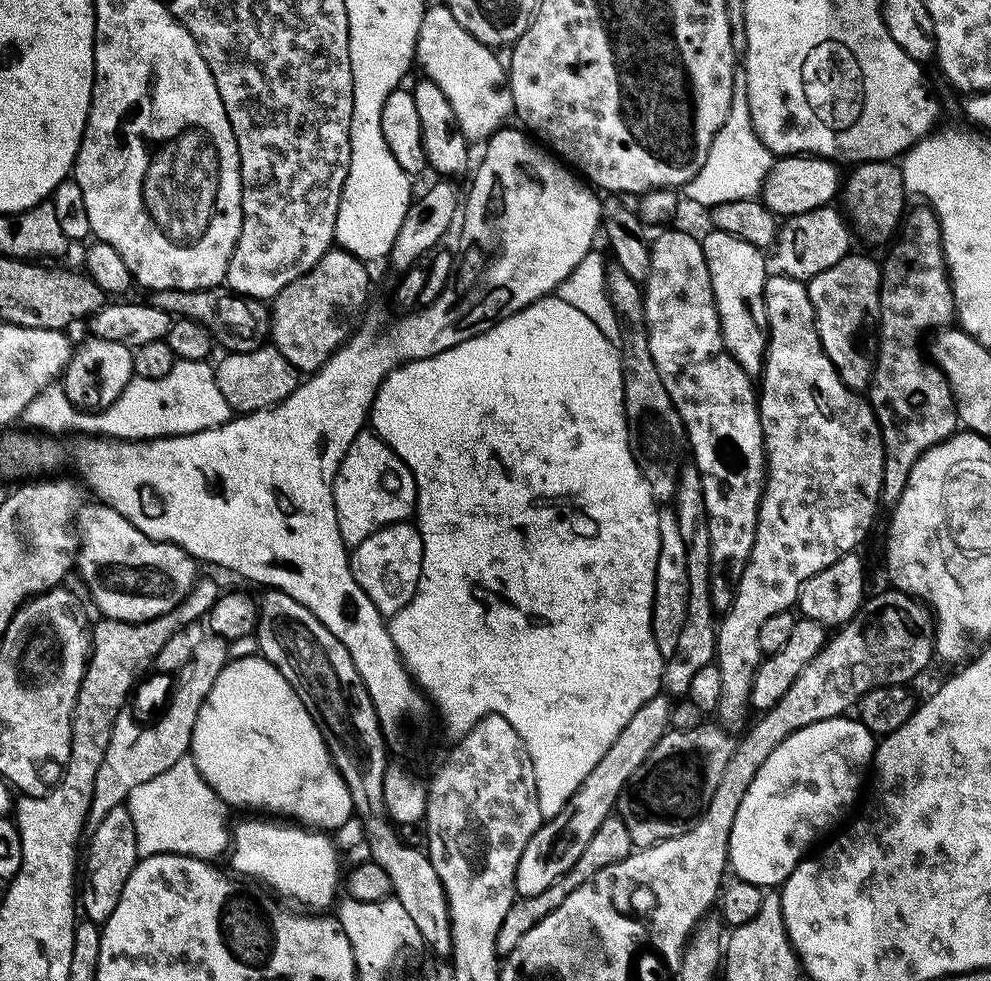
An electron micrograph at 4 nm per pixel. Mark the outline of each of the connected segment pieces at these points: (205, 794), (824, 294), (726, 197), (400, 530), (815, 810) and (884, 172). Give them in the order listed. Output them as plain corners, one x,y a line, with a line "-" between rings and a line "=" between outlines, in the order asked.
191,755
183,756
170,770
162,770
158,778
150,778
150,782
142,782
142,786
134,786
130,790
126,806
130,810
130,818
134,822
136,835
136,850
141,857
154,854
173,852
179,856
197,856
199,860
215,861
215,856
220,856
230,848
230,820
224,817
226,811
216,791
202,778
198,766
=
849,254
844,256
836,265
830,266
824,273
820,273
812,280
807,281
808,293
816,314
816,329
820,334
824,352
834,362
838,374
848,388
864,390
864,387
867,384
869,387
874,380
873,361
860,349
860,331
871,320
873,323
880,314
880,269
881,265
877,261
875,264
866,256
=
737,70
732,75
730,114
726,114
726,122
722,122
710,146
710,154
706,154
706,162
702,162
702,170
698,170
698,174
694,174
692,181
684,185
683,195
700,202
709,210
717,204
759,197
766,174
773,163
773,153
769,152
768,147
761,142
758,134
752,129
752,119
748,113
746,78
743,71
=
415,523
391,524
366,538
351,549
350,559
354,582
362,586
366,598
374,602
386,618
399,614
414,598
422,574
422,538
=
847,715
835,716
802,726
802,730
790,734
773,750
770,758
762,762
758,774
754,774
754,782
750,782
746,794
742,794
742,802
738,806
738,814
734,814
734,826
730,830
728,863
731,871
736,871
735,879
757,884
765,890
783,885
784,879
809,855
808,847
851,810
852,803
860,796
864,767
873,763
877,741
874,733
859,719
848,719
=
863,161
859,163
857,168
850,176
845,179
842,188
842,200
844,196
843,209
855,230
866,240
876,240
884,235
888,236
893,231
897,231
901,220
903,219
906,207
904,202
908,200
907,193
904,191
904,173
903,169
891,161

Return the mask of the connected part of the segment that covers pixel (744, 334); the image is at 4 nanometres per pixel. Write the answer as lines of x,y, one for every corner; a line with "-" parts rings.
717,230
707,234
703,245
726,350
748,376
759,377
764,370
764,355
768,352
768,315
764,301
765,253
734,234

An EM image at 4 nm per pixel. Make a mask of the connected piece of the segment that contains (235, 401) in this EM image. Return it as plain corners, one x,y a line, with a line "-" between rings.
275,346
255,348
249,352
228,352
220,361
215,361
218,390
222,390
222,398
231,406
233,413
261,412
263,408
273,408
283,402
298,383
295,368
282,358

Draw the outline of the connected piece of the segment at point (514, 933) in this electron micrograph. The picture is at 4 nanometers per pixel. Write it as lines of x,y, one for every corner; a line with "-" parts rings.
616,814
608,816
602,822
602,826
598,826
594,838
590,838
590,846
586,846
586,850
582,850
582,858
578,858
578,862
574,862
574,866
570,866
570,870
566,870
566,874
562,874
562,878
550,882
550,886
546,886
546,890
542,890
542,894
520,896
510,906
510,910
506,910
506,918
502,918
502,930
498,930
497,953
512,952
514,946
518,946
518,942
522,942
522,938
526,938
526,930
538,926
538,922
542,922
542,918
546,918
546,914
558,910
558,906
562,906
562,902
566,902
566,898
570,898
570,894
574,894
574,890
578,890
578,886
582,886
590,878
594,878
594,874
598,874
598,870
626,859
633,848
632,839
626,830
623,819

